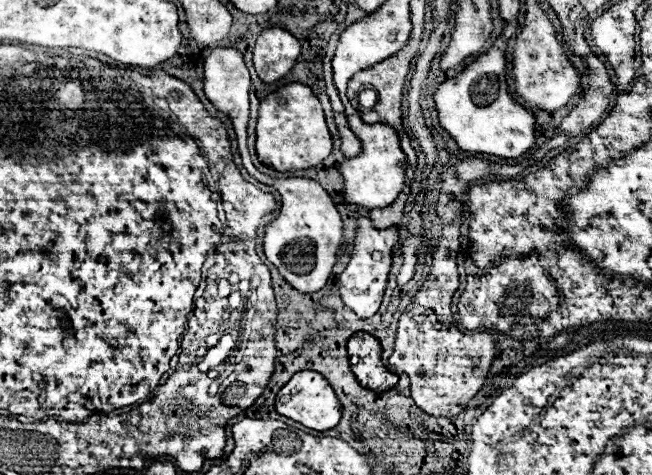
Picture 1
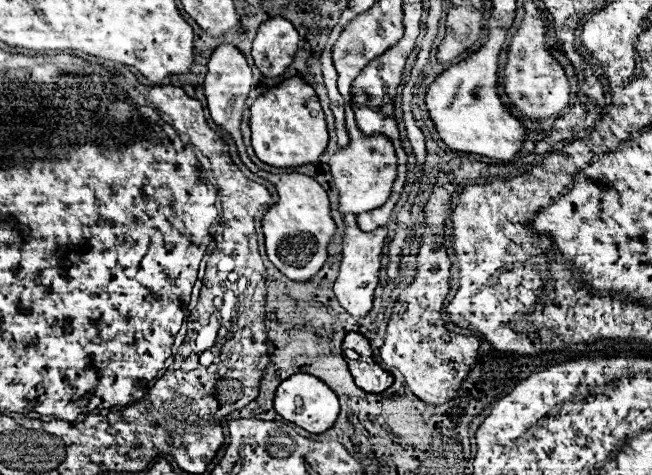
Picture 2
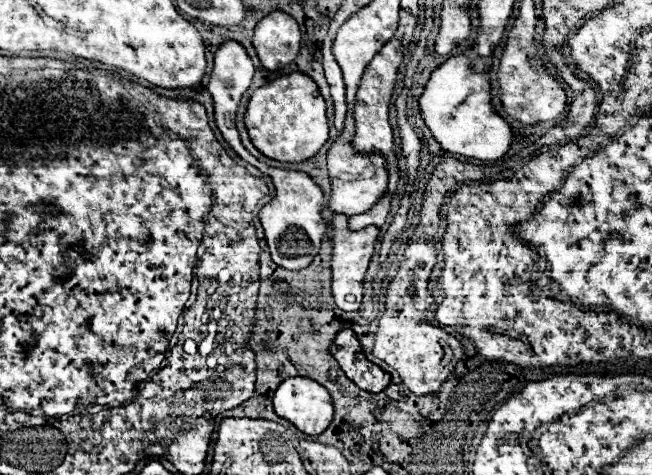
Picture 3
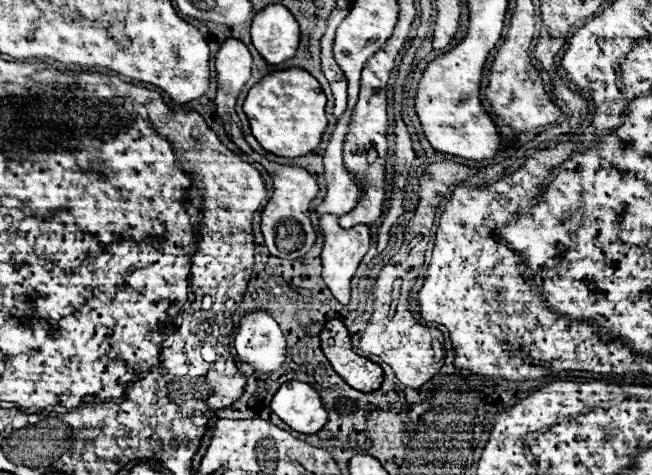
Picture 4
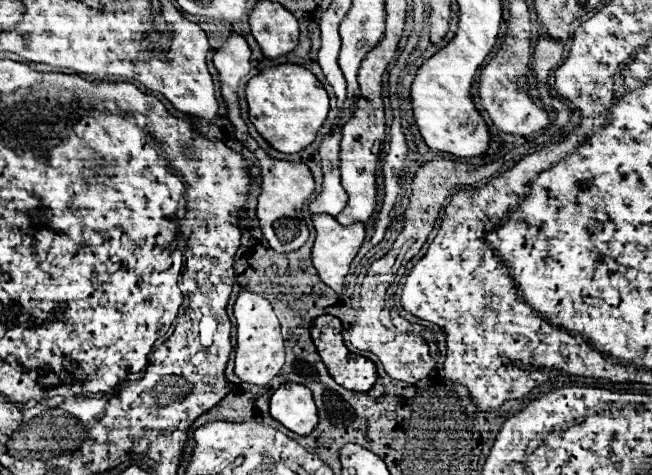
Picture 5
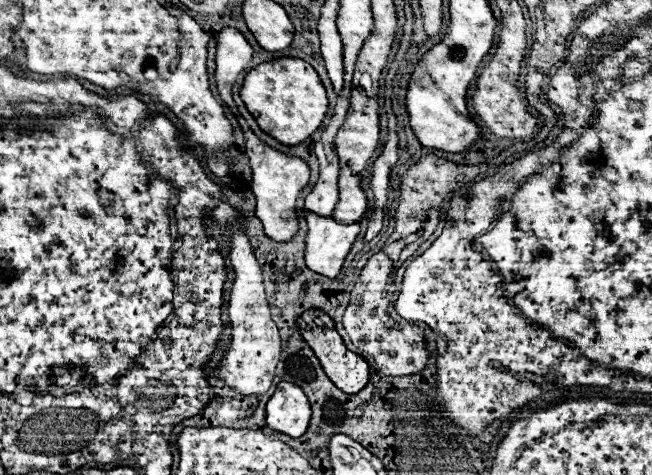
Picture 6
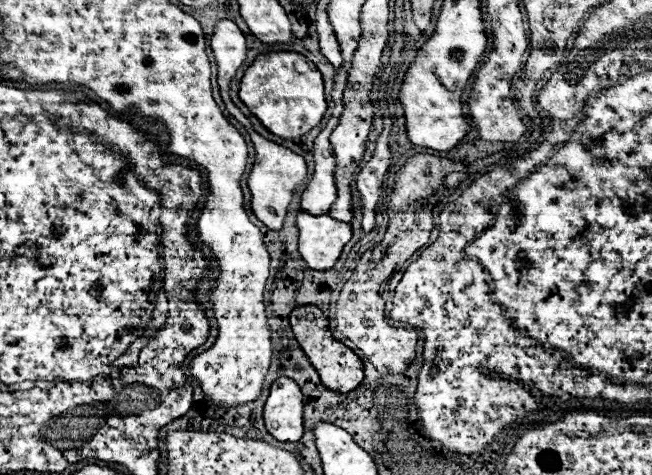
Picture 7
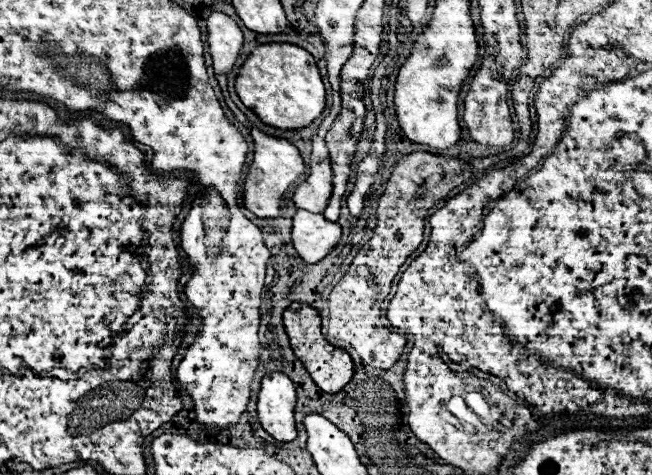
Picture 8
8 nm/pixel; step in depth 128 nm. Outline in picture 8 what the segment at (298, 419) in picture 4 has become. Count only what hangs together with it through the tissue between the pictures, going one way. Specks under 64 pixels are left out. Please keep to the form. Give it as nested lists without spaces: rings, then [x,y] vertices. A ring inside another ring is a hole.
[[[272,372],[262,378],[258,392],[258,418],[262,428],[280,442],[296,438],[294,402],[296,388],[286,374]]]

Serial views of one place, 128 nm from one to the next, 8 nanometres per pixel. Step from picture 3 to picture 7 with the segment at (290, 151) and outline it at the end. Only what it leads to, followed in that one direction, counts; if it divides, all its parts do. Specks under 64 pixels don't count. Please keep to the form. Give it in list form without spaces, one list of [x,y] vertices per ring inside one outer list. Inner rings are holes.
[[[268,52],[258,54],[256,60],[246,68],[240,82],[240,100],[250,108],[250,112],[276,136],[298,138],[312,128],[316,128],[326,112],[324,82],[316,66],[308,62],[308,72],[298,72],[294,68],[296,60],[304,56],[298,52]]]

